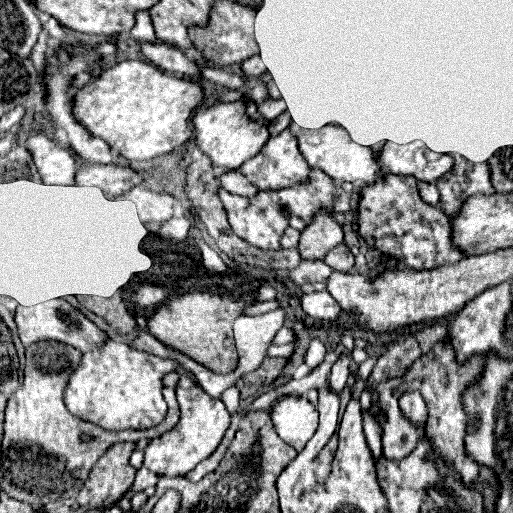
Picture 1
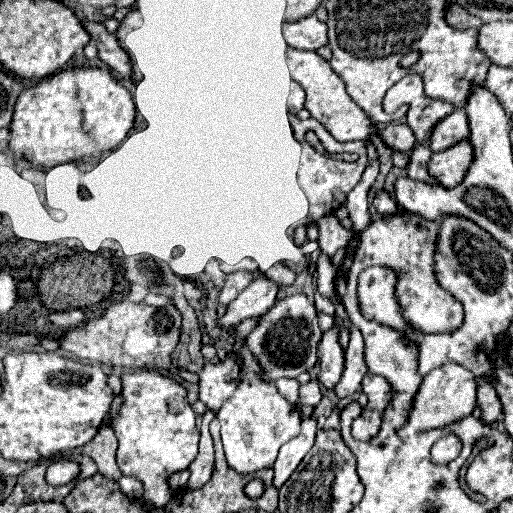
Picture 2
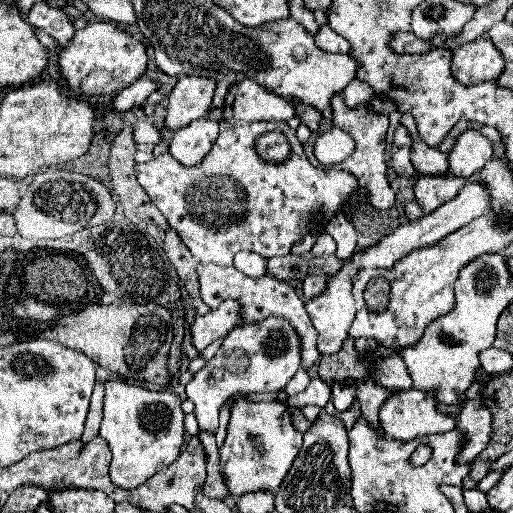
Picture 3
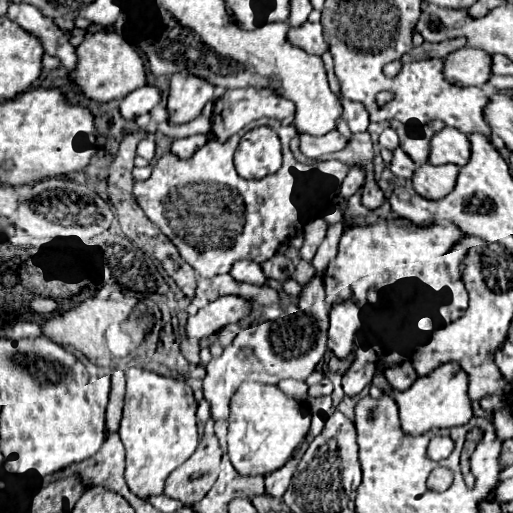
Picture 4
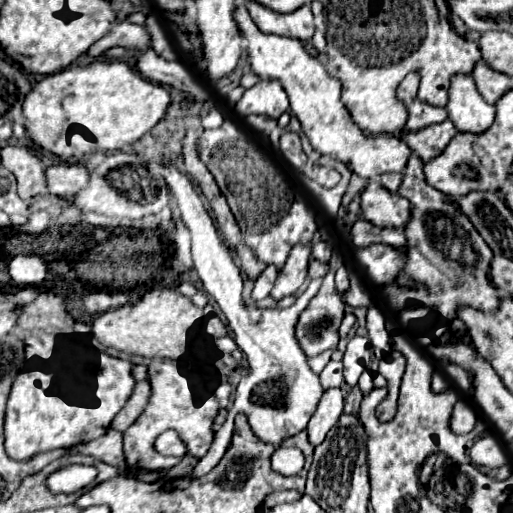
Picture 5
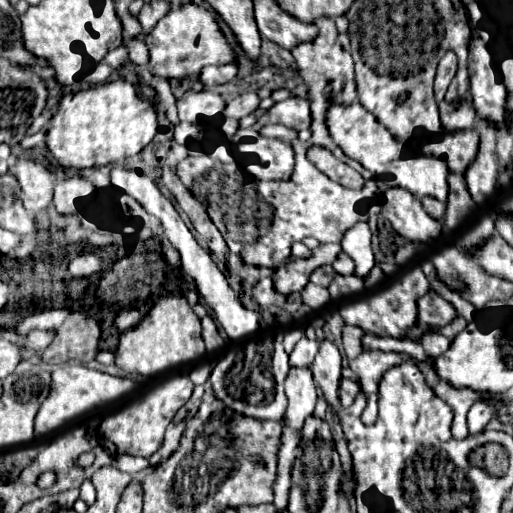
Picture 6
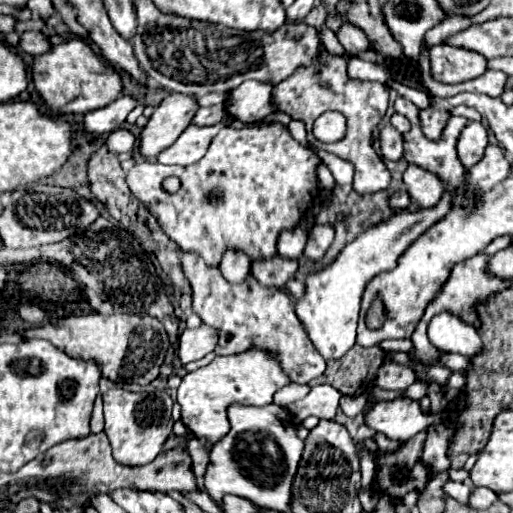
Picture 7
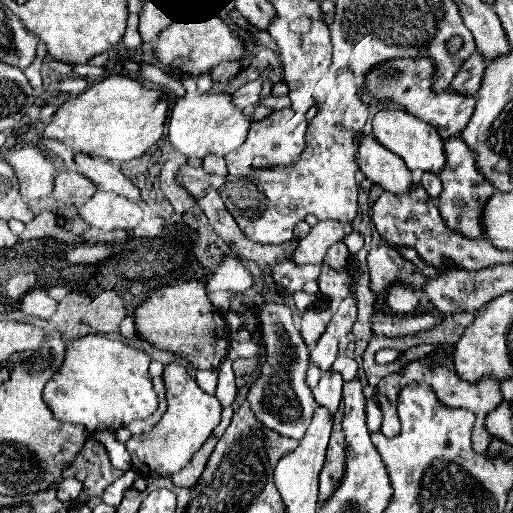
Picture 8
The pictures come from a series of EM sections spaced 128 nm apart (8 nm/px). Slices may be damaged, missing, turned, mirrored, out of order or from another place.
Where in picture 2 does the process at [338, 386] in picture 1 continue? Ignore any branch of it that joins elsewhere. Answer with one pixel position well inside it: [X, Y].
[290, 455]

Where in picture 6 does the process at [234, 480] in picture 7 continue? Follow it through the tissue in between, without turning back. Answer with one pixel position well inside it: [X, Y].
[250, 379]

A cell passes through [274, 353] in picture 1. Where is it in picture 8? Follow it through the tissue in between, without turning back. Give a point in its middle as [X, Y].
[237, 350]

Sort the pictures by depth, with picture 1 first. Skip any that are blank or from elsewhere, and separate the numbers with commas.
1, 8, 6, 5, 2, 4, 3, 7

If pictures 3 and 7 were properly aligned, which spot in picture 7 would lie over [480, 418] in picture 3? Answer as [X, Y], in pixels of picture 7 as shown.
[472, 410]

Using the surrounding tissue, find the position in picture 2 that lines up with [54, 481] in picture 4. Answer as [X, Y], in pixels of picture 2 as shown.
[36, 467]

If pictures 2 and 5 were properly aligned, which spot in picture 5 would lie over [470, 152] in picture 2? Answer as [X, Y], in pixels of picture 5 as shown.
[462, 164]

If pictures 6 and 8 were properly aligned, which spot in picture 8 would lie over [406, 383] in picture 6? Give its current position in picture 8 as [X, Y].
[420, 392]

